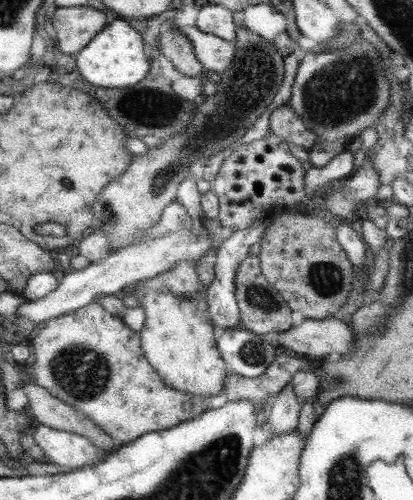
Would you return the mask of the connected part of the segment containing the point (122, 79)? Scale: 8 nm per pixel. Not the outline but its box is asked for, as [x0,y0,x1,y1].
[76,17,149,89]

